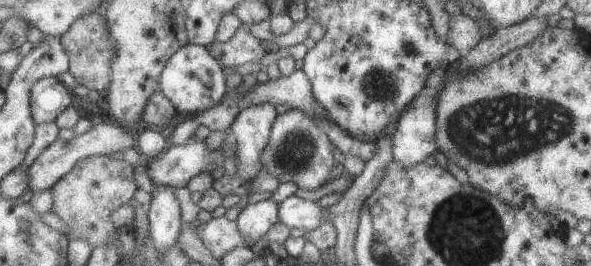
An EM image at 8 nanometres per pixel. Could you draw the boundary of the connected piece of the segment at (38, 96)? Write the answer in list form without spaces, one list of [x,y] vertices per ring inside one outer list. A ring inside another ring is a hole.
[[[57,76],[44,78],[32,90],[32,107],[38,124],[57,122],[73,106],[72,89]]]

